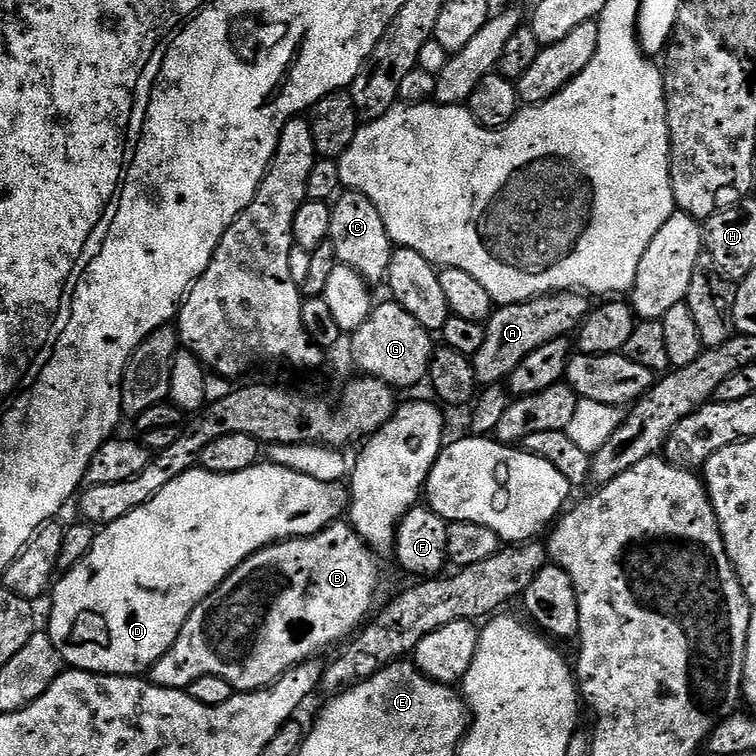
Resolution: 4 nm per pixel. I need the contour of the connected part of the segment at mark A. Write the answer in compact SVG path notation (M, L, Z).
M579 291L553 292L550 296L538 296L521 304L497 307L487 322L486 342L482 342L482 350L471 357L477 385L496 386L507 381L514 366L518 366L526 354L551 340L571 337L583 324L589 311L589 297Z

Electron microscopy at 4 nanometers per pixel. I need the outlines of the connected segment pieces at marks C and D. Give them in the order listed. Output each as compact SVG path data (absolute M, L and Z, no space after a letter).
M341 191L332 204L328 238L334 246L337 261L360 275L369 285L375 286L387 277L394 245L370 198L360 192Z
M258 462L253 468L247 468L238 474L214 474L199 466L191 468L186 474L182 474L182 478L174 478L174 482L170 482L170 486L158 490L158 494L154 498L150 498L150 502L146 502L142 506L138 506L138 510L126 514L126 518L118 518L118 522L105 524L97 531L94 546L90 546L86 558L82 558L82 562L78 562L78 566L67 569L63 573L64 577L61 575L51 589L52 613L48 616L47 634L54 642L60 657L64 659L65 665L71 666L73 669L82 672L97 672L103 676L140 676L147 673L153 664L157 664L168 653L170 646L178 638L182 626L190 618L193 610L243 560L249 560L256 552L261 552L262 549L269 548L272 544L279 544L282 540L313 536L324 528L329 528L331 524L337 523L345 515L349 499L349 489L343 483L318 482L318 478L310 478L308 474L298 474L297 471L271 462Z

